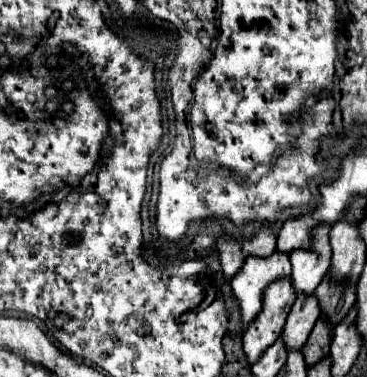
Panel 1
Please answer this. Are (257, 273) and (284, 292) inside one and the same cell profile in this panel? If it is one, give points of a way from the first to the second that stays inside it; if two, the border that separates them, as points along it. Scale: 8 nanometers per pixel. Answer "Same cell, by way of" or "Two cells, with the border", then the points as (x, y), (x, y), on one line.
Two cells, with the border (244, 329), (250, 323), (253, 323), (254, 319), (260, 314), (264, 289), (269, 287), (270, 283), (282, 277), (291, 276)

